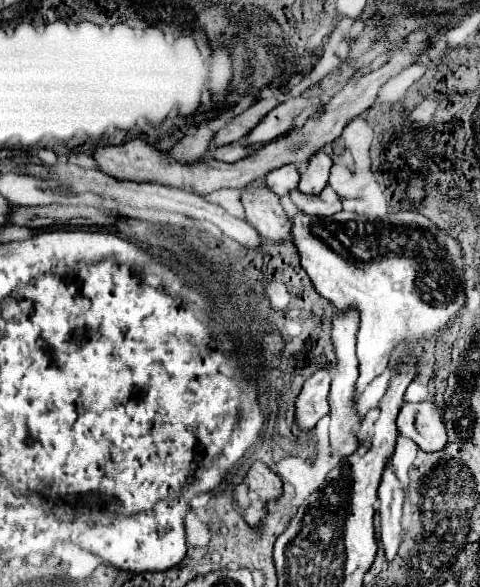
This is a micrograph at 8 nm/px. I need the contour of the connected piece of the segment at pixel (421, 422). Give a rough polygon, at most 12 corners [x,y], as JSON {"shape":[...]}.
{"shape":[[432,401],[404,403],[398,431],[422,451],[448,443],[444,417]]}

